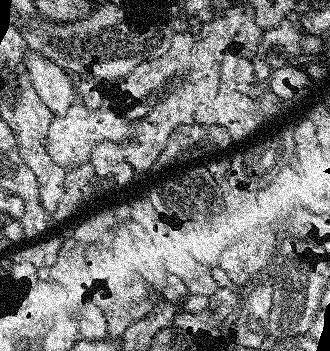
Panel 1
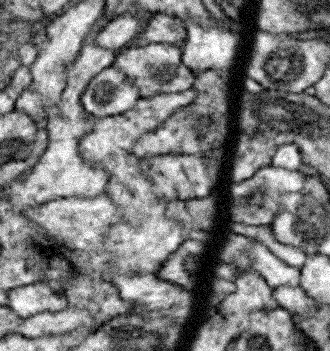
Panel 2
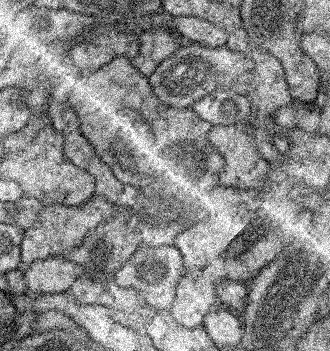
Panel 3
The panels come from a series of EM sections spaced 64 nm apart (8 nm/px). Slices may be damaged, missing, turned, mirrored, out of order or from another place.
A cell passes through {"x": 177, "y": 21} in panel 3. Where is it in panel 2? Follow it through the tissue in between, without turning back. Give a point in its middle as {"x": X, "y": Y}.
{"x": 118, "y": 31}

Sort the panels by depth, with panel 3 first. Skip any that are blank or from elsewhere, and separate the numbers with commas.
3, 1, 2

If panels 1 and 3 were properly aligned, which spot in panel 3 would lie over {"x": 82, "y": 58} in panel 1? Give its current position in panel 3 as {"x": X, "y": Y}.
{"x": 263, "y": 313}

